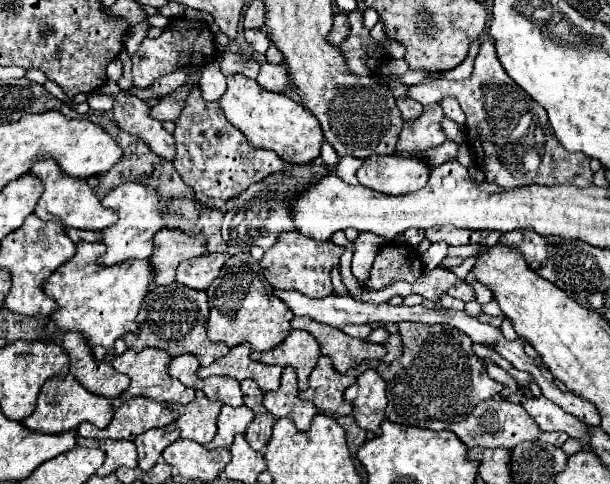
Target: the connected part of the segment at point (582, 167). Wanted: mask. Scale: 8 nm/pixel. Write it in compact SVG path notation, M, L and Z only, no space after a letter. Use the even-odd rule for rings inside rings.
M492 40L480 44L474 72L464 82L448 82L446 78L426 80L408 88L410 98L428 106L436 98L456 98L466 114L468 144L474 150L476 164L484 170L486 180L504 188L520 188L526 184L574 184L586 188L592 184L590 158L582 152L568 152L556 140L546 110L532 100L502 70Z

